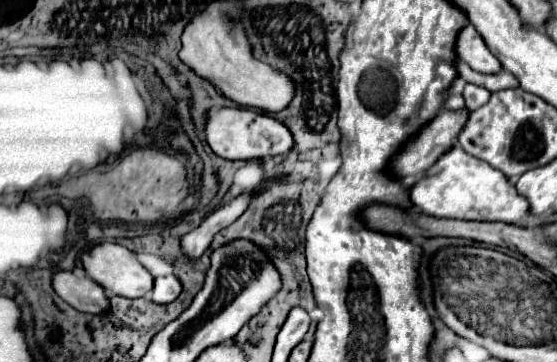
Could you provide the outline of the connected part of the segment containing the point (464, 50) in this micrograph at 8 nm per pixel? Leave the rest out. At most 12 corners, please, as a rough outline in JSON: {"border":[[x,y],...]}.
{"border":[[471,24],[459,32],[459,58],[475,72],[497,74],[501,62]]}

